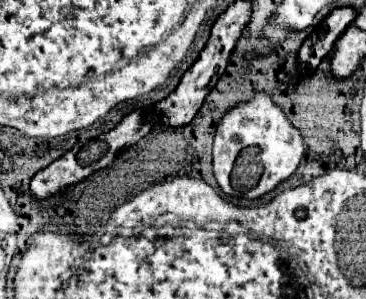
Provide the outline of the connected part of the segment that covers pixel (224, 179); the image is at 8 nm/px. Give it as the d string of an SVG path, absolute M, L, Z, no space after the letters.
M255 94L251 102L225 114L217 126L213 148L213 172L221 190L231 198L257 200L285 182L303 158L303 138L285 114L273 104L271 96Z

